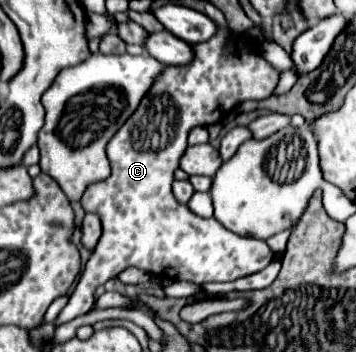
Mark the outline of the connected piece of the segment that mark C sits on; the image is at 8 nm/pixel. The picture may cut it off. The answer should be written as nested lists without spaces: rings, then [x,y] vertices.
[[[220,28],[218,36],[196,44],[194,46],[194,62],[186,66],[172,66],[164,68],[162,76],[154,86],[150,88],[146,100],[138,106],[134,116],[126,120],[126,124],[114,134],[114,138],[106,146],[106,154],[112,166],[112,174],[106,180],[94,182],[86,188],[86,192],[80,198],[80,204],[84,212],[98,214],[102,220],[102,236],[98,246],[94,248],[86,270],[80,276],[80,282],[76,290],[72,292],[66,308],[60,312],[56,318],[56,326],[64,324],[80,314],[86,314],[94,306],[94,290],[104,284],[106,280],[118,276],[122,270],[136,266],[148,274],[156,274],[168,280],[186,280],[194,284],[204,284],[204,282],[230,282],[254,272],[260,272],[274,260],[274,252],[270,246],[262,240],[256,238],[242,238],[230,230],[226,230],[216,218],[202,218],[194,214],[188,206],[178,204],[178,200],[172,194],[172,182],[174,182],[174,172],[180,166],[180,158],[186,152],[188,144],[188,132],[194,126],[210,126],[218,120],[223,120],[227,114],[231,113],[236,104],[244,100],[262,100],[274,94],[276,84],[280,74],[260,56],[260,44],[258,44],[258,54],[256,54],[256,44],[250,38],[236,36],[236,48],[232,54],[224,54],[224,44],[226,44],[228,34]]]

